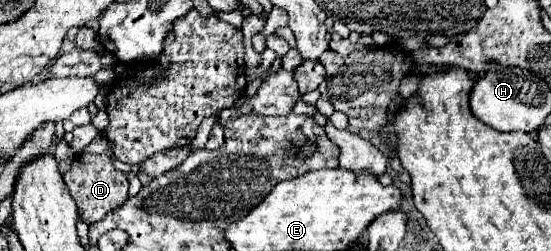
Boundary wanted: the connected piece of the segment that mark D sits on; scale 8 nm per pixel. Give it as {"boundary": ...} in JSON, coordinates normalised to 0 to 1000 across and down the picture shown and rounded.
{"boundary":[[[151,610],[134,629],[123,689],[116,689],[127,777],[142,817],[142,849],[156,888],[181,880],[196,841],[218,825],[232,793],[232,713],[225,689],[209,681],[201,629],[191,614]]]}

